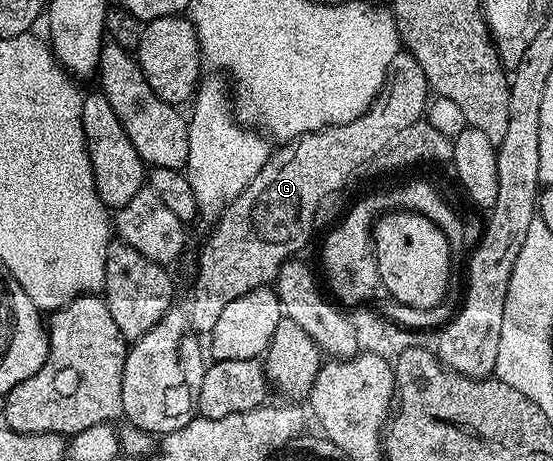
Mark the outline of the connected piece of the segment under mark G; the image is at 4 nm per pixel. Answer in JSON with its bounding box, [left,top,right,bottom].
[185,53,429,333]

